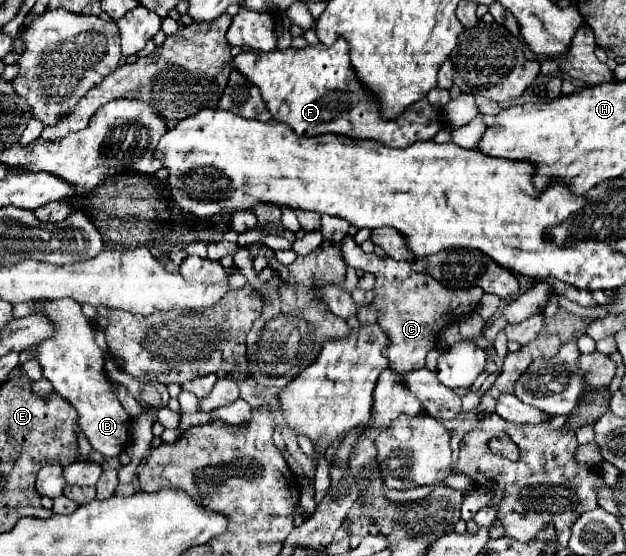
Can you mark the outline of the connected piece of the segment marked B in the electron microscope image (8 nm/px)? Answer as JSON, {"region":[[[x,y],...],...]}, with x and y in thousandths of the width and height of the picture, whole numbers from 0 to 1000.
{"region":[[[115,538],[58,541],[58,567],[67,567],[86,588],[86,603],[51,624],[70,682],[86,696],[86,707],[105,718],[125,739],[128,775],[144,800],[169,822],[185,822],[208,793],[208,750],[182,714],[176,685],[166,671],[166,635],[150,617],[150,581],[134,570],[128,545]]]}

